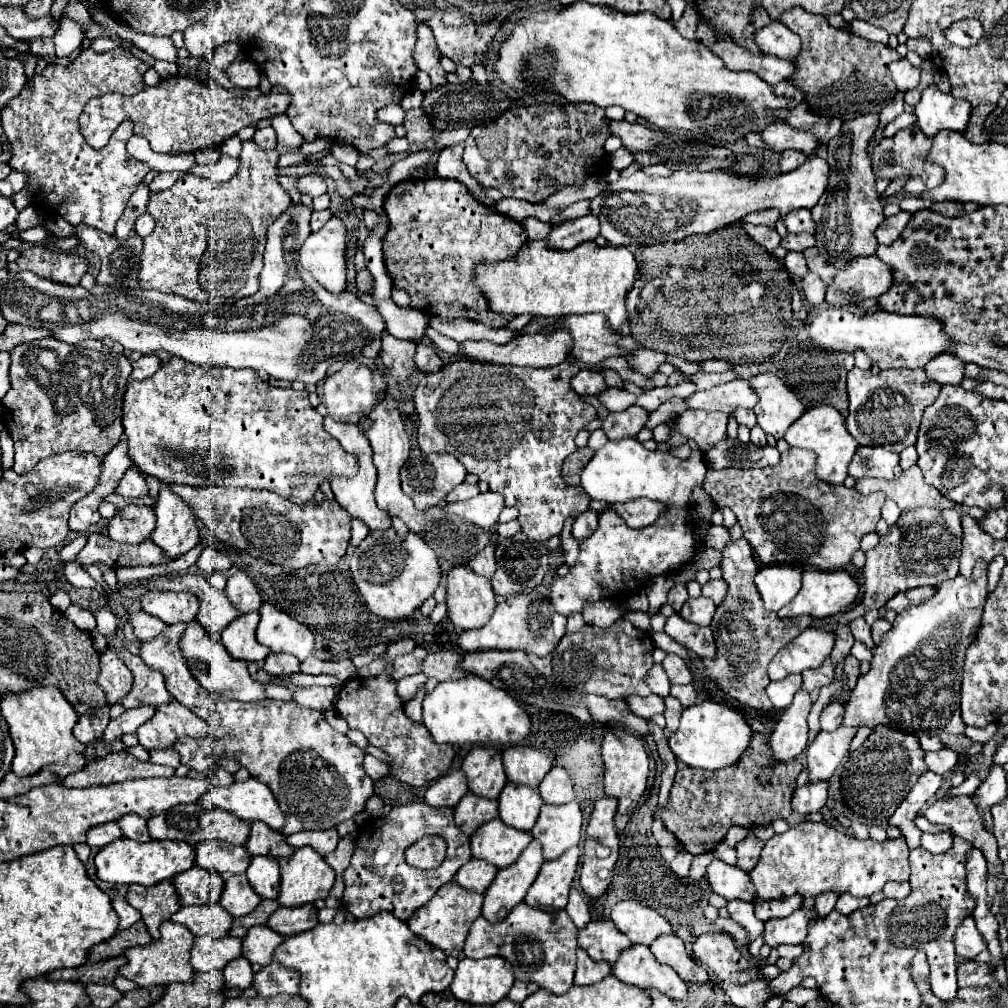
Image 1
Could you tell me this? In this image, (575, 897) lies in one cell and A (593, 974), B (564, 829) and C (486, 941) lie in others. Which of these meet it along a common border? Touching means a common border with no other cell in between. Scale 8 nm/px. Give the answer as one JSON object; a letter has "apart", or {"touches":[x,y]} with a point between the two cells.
{"A":"apart","B":"apart","C":{"touches":[572,919]}}

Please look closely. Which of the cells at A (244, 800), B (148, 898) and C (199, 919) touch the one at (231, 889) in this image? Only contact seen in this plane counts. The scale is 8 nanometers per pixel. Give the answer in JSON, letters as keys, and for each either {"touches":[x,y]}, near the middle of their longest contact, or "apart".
{"A":"apart","B":"apart","C":{"touches":[226,909]}}

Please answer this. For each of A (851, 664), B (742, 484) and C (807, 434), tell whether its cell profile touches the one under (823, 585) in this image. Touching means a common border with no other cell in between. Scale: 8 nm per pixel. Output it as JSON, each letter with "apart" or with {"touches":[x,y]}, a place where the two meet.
{"A":"apart","B":{"touches":[824,571]},"C":"apart"}

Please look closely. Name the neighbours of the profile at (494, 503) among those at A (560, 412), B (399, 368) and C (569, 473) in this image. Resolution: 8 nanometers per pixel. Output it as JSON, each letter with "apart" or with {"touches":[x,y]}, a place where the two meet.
{"A":{"touches":[500,494]},"B":"apart","C":"apart"}

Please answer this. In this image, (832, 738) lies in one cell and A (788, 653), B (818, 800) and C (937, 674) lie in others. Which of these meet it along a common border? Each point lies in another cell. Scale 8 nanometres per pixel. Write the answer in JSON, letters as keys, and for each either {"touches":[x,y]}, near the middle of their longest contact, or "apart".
{"A":"apart","B":{"touches":[818,780]},"C":{"touches":[849,726]}}

